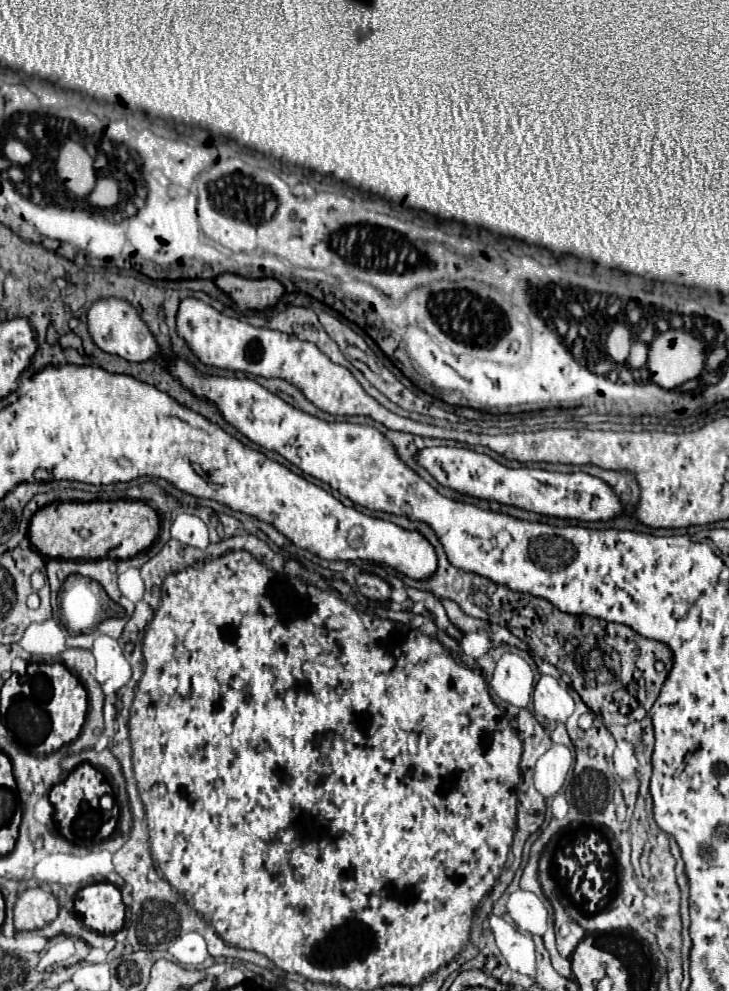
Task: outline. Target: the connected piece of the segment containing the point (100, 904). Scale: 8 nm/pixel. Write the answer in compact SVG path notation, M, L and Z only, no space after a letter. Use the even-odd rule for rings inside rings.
M95 883L83 887L75 897L75 913L89 929L103 935L121 931L125 923L121 891L111 883Z

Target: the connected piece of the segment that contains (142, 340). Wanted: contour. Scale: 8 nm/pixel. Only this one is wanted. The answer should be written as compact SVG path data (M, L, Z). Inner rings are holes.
M109 297L109 299L95 301L93 307L89 309L87 321L89 321L89 331L91 331L95 345L107 353L119 355L127 361L147 361L159 353L159 347L157 347L151 331L147 329L147 325L141 321L137 309L131 307L123 299Z

